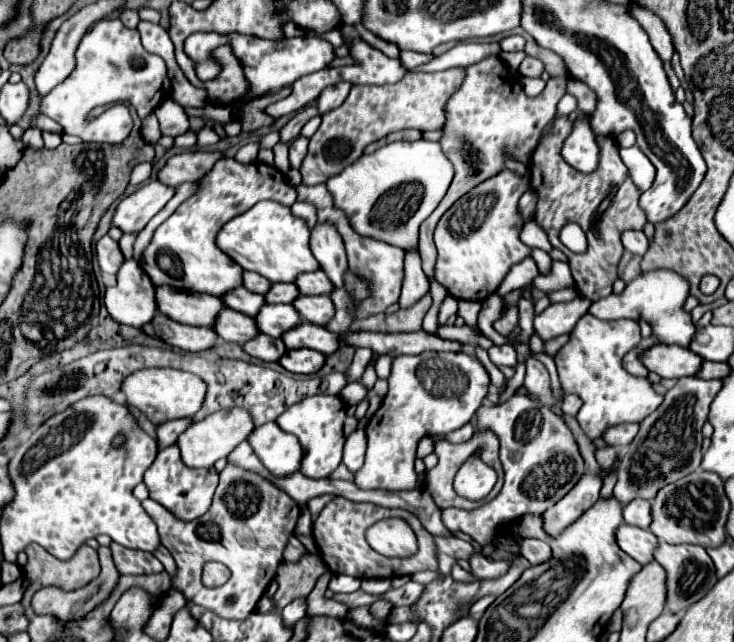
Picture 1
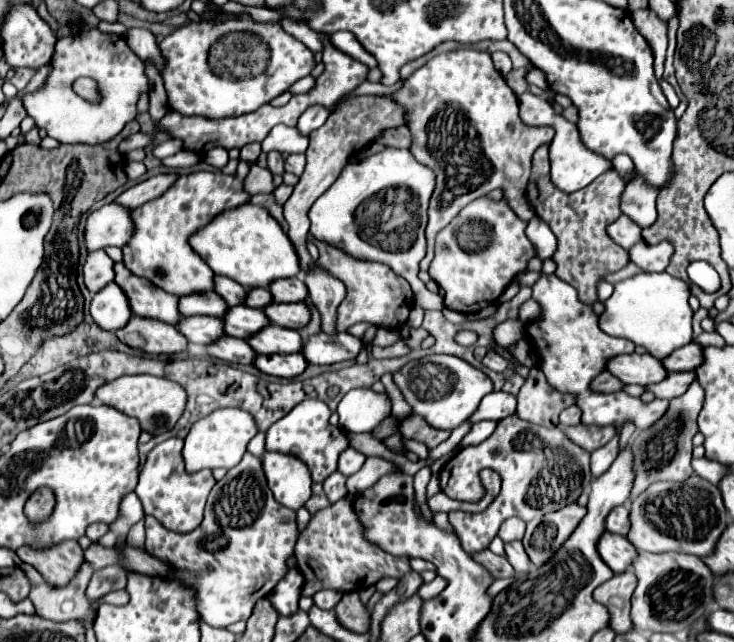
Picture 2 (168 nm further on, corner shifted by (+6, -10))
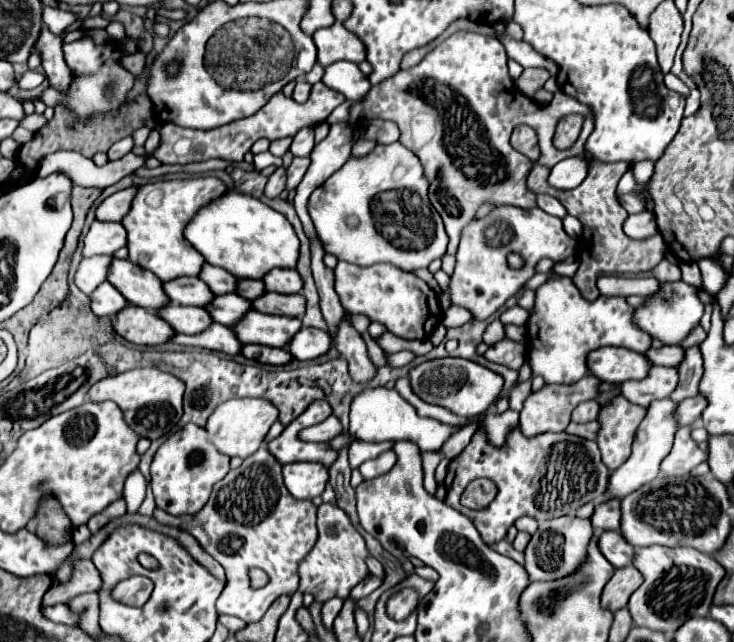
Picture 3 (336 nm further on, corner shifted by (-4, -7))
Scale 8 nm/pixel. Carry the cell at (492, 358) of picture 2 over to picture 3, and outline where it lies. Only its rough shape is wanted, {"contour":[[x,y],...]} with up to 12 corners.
{"contour":[[504,338],[484,356],[518,370],[526,358],[522,344]]}

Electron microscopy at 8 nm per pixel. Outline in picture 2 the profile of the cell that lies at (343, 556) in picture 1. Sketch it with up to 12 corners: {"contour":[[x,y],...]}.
{"contour":[[346,499],[296,543],[302,595],[398,579],[408,559],[364,539]]}

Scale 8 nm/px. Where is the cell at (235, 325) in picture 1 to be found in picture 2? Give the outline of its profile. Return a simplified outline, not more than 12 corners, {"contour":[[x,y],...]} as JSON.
{"contour":[[182,317],[176,329],[190,343],[224,335],[218,317]]}

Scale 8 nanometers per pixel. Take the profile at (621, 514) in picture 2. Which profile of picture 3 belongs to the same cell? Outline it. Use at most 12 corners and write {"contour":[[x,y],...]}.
{"contour":[[620,500],[596,506],[592,526],[600,532],[618,530]]}

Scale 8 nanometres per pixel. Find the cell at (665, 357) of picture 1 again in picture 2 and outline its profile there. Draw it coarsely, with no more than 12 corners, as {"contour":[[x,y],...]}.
{"contour":[[650,353],[616,355],[610,371],[622,383],[652,385],[666,375]]}

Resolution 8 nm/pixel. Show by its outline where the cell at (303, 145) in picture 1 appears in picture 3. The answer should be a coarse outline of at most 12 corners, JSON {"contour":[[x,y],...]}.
{"contour":[[294,158],[288,166],[288,190],[300,184],[310,158]]}

